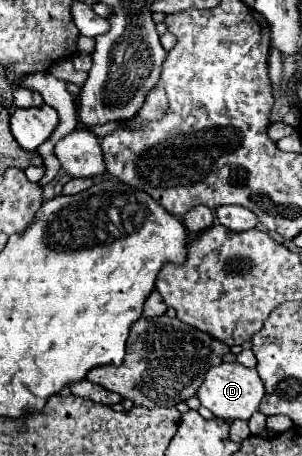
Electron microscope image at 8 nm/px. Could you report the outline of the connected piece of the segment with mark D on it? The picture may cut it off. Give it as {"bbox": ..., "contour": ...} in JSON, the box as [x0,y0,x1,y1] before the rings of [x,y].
{"bbox":[198,362,264,420],"contour":[[[232,362],[232,364],[218,364],[218,366],[212,366],[208,372],[206,372],[206,378],[198,390],[198,400],[202,406],[206,406],[214,416],[222,418],[222,420],[248,420],[256,410],[258,410],[258,404],[264,396],[264,384],[258,376],[258,372],[254,368],[246,368],[238,362]]]}

